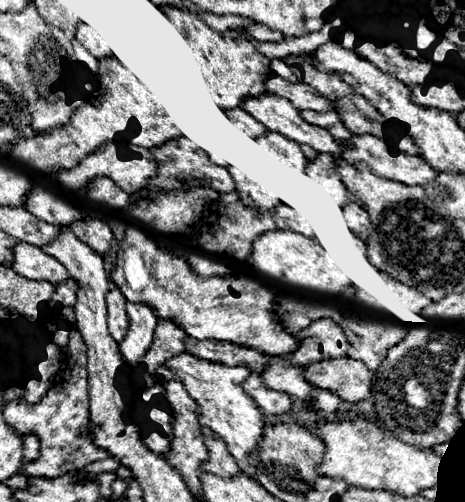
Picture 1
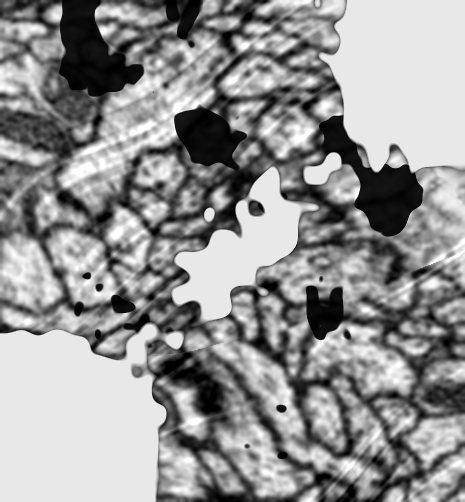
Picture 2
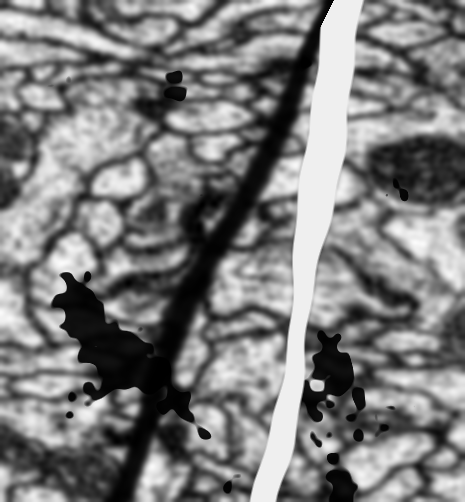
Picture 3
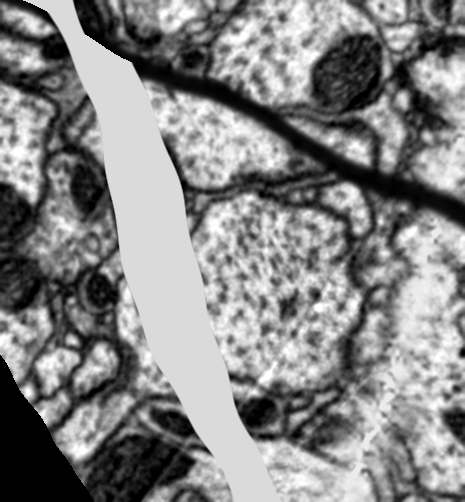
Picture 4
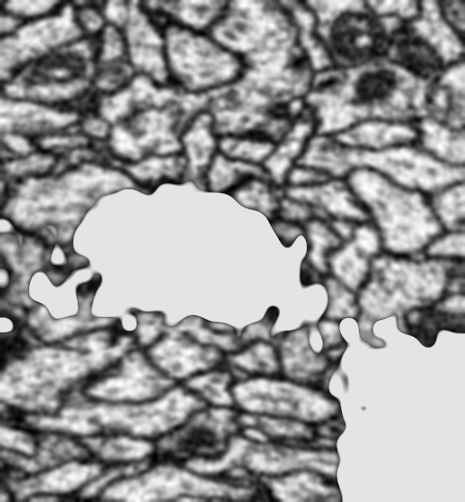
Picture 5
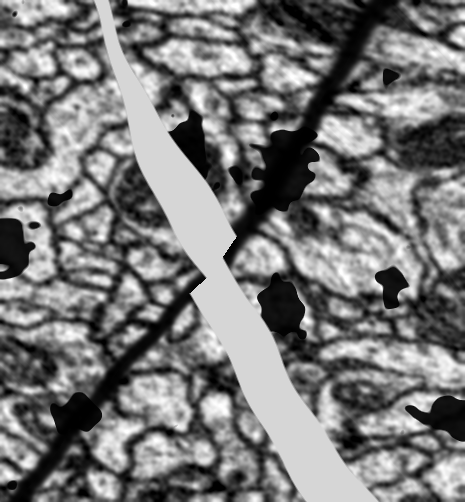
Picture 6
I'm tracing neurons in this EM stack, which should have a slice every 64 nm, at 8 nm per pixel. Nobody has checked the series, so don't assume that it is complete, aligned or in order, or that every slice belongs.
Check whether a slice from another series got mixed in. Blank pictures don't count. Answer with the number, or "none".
4

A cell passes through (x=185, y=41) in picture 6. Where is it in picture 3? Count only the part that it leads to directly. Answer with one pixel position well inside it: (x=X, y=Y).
(x=193, y=118)

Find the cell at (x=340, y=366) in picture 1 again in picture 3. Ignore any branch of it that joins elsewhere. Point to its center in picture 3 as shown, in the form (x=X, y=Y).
(x=408, y=341)

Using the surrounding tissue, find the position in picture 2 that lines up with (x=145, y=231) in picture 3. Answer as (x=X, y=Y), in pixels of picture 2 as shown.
(x=181, y=213)

